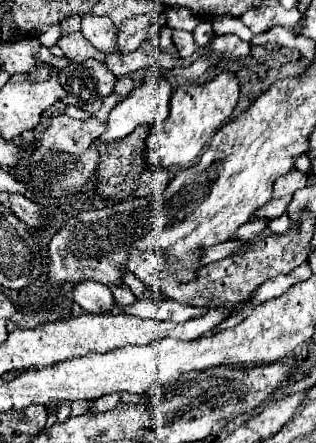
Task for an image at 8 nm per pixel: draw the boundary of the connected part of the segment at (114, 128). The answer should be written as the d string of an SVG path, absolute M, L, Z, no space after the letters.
M160 68L158 70L148 70L144 84L138 86L138 88L134 88L126 100L122 100L120 104L114 106L114 110L110 112L108 122L106 122L106 132L100 136L100 140L102 142L116 142L116 140L122 140L124 136L132 134L136 130L136 126L154 124L154 122L164 120L168 116L170 96L172 96L172 86L162 76Z

